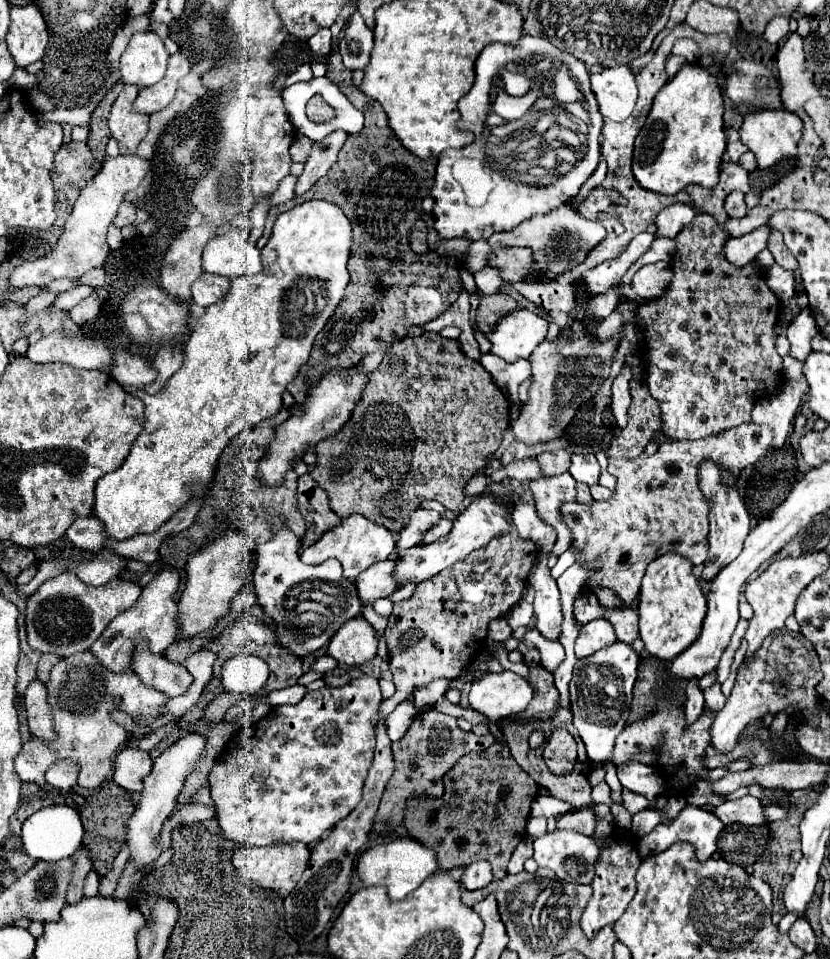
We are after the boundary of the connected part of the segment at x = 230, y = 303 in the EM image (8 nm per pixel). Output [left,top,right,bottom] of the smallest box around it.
[94,199,352,541]

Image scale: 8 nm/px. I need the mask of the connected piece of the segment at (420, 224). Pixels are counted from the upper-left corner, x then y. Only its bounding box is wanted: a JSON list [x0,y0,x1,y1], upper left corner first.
[410,219,428,253]

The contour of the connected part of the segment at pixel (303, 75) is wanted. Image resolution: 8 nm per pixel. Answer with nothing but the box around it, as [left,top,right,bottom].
[286,65,314,85]

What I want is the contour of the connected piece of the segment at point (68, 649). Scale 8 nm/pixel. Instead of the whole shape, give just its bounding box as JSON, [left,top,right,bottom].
[26,571,142,657]

